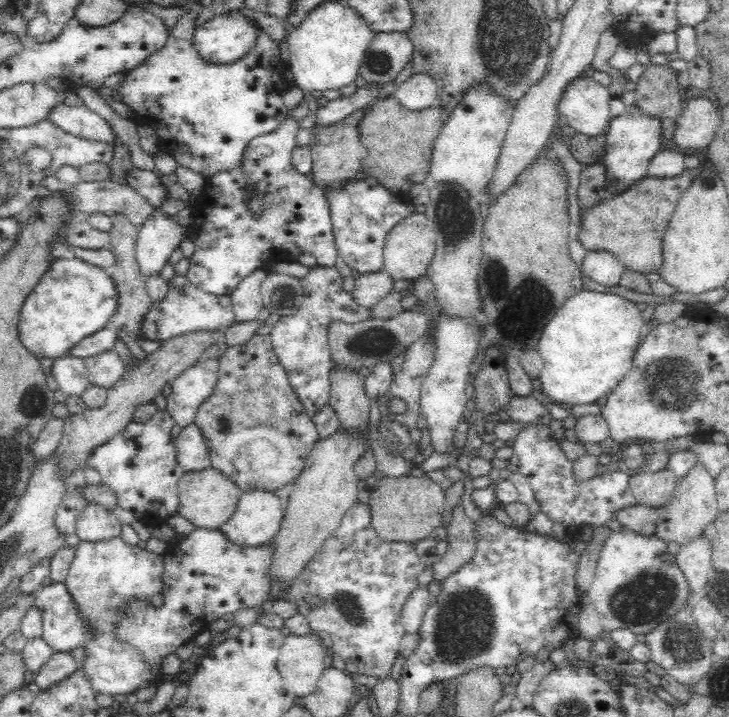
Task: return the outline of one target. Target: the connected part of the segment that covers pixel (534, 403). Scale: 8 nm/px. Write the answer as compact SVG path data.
M514 395L509 398L507 414L512 421L526 424L548 425L552 420L552 412L546 411L546 407L533 395Z

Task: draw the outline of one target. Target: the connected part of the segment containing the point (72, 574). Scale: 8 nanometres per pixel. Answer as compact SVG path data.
M121 537L110 541L89 542L81 541L75 547L75 558L69 567L66 581L63 583L70 593L70 599L74 603L77 615L85 624L87 639L81 644L86 656L80 660L78 676L91 684L95 694L130 694L136 692L140 686L146 686L146 682L152 682L158 678L159 672L145 660L132 643L118 637L118 622L124 616L125 605L128 601L146 601L154 609L163 604L162 590L164 587L165 565L163 555L151 554L138 545L130 545Z

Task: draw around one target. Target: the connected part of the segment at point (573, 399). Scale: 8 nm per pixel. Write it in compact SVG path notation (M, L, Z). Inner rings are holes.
M580 290L574 298L568 298L546 323L537 348L543 360L539 374L540 386L547 400L559 406L562 403L575 405L601 402L598 398L606 390L614 388L616 382L620 382L620 378L630 370L644 326L640 312L636 303L612 293Z

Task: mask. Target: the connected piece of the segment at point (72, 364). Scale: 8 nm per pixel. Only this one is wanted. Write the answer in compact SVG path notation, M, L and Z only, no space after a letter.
M56 357L51 371L57 388L65 394L80 396L91 385L85 362L80 357Z

